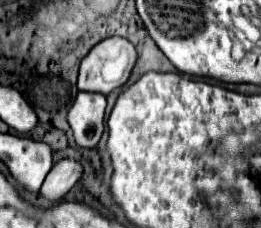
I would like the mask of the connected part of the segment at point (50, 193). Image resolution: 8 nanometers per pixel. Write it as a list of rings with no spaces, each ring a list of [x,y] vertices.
[[[62,159],[50,169],[50,173],[40,189],[40,195],[52,203],[58,203],[78,183],[80,175],[82,175],[80,163],[76,163],[72,159]]]

